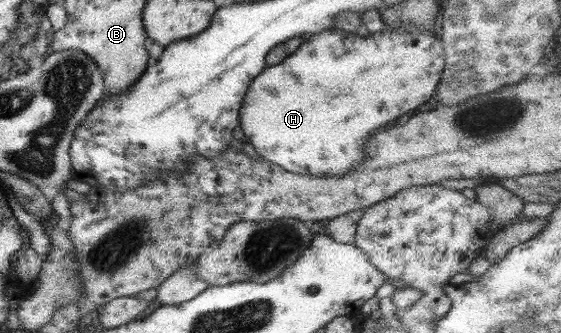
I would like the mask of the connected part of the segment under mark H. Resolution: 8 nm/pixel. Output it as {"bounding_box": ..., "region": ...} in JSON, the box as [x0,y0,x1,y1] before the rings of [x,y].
{"bounding_box":[239,24,443,177],"region":[[[411,24],[395,30],[385,27],[379,32],[368,32],[363,37],[357,37],[355,33],[331,27],[307,35],[291,55],[273,67],[266,66],[251,80],[239,111],[239,126],[244,139],[255,147],[259,157],[287,169],[289,173],[331,177],[361,163],[363,153],[359,147],[369,137],[369,133],[373,133],[373,129],[398,115],[411,113],[417,105],[427,103],[435,94],[435,86],[442,77],[443,68],[441,40],[431,30],[415,29]]]}

